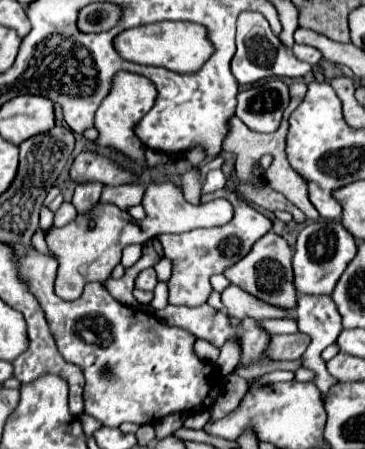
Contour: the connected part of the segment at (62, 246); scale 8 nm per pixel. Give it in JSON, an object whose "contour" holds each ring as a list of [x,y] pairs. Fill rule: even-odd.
{"contour":[[[97,203],[91,211],[79,213],[71,223],[65,227],[53,227],[47,231],[47,245],[55,253],[59,261],[59,273],[55,281],[55,293],[65,299],[73,301],[79,299],[83,293],[85,283],[89,281],[105,281],[113,267],[121,261],[121,251],[125,245],[131,243],[145,243],[147,237],[141,233],[141,227],[127,211],[119,209],[111,203]]]}

